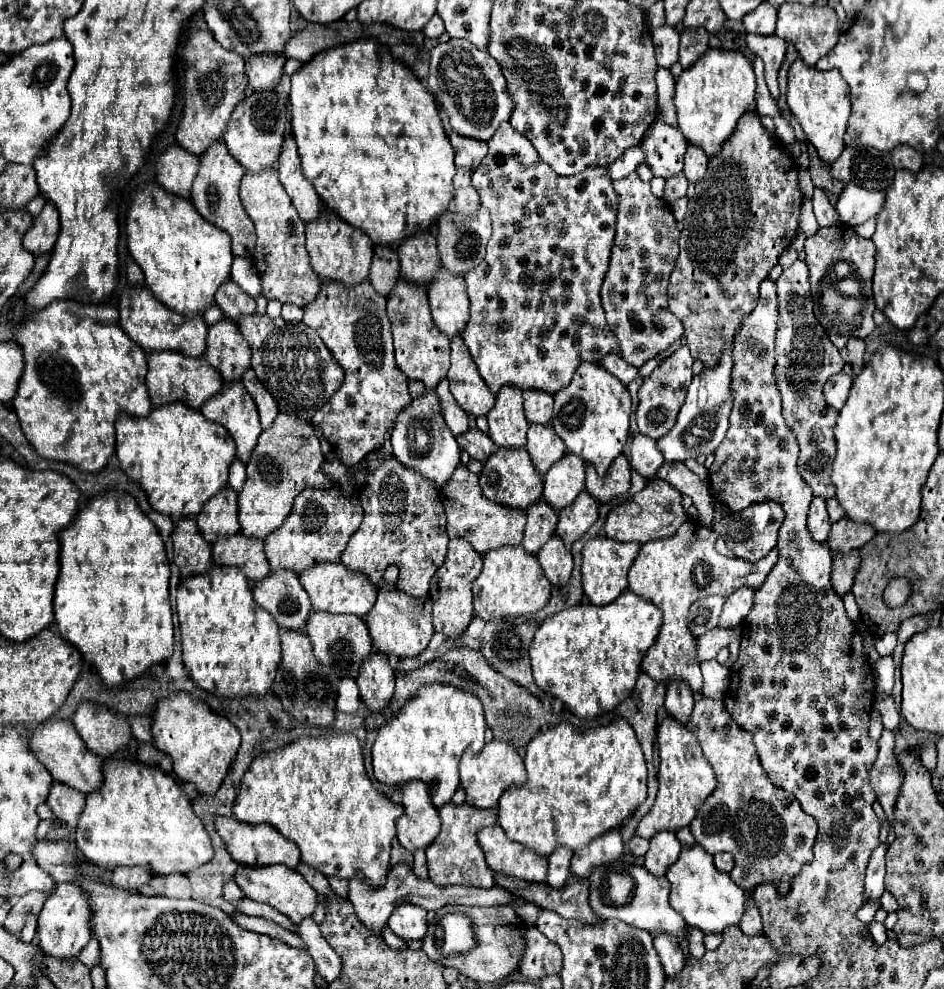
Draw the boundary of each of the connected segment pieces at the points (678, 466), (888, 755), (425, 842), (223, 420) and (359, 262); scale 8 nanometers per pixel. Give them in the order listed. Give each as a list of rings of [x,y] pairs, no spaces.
[[[663,463],[657,471],[657,477],[671,483],[679,493],[693,499],[693,505],[701,511],[701,525],[711,527],[713,523],[713,507],[709,485],[701,481],[685,463]]]
[[[883,729],[879,739],[879,757],[871,771],[871,785],[877,793],[877,801],[885,809],[885,817],[893,824],[895,799],[901,791],[901,769],[897,765],[897,757],[893,753],[895,733]]]
[[[411,781],[401,791],[405,813],[397,821],[397,839],[407,851],[415,853],[417,849],[427,849],[435,841],[441,829],[441,819],[431,805],[425,783]]]
[[[243,383],[225,385],[219,395],[211,397],[201,407],[201,413],[205,419],[223,425],[229,431],[237,443],[237,459],[247,463],[263,429],[257,407],[251,395],[245,391]]]
[[[325,211],[317,221],[307,223],[307,253],[313,271],[319,275],[321,281],[339,281],[345,287],[355,287],[369,277],[373,243],[363,231],[351,227],[335,213]]]

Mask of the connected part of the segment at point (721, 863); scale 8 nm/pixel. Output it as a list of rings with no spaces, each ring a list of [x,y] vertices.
[[[715,853],[715,867],[723,873],[729,873],[733,869],[733,857],[729,853]]]

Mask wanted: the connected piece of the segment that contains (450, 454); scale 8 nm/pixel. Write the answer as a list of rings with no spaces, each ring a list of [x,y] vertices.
[[[425,391],[423,397],[415,397],[411,405],[405,407],[405,411],[401,411],[391,435],[391,445],[393,455],[401,465],[417,471],[437,489],[441,489],[449,481],[455,467],[459,465],[461,447],[457,445],[455,437],[451,435],[451,431],[443,421],[435,391]]]

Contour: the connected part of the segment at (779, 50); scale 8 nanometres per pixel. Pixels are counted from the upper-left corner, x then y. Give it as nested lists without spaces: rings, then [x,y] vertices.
[[[747,35],[747,47],[753,55],[761,57],[765,63],[765,81],[769,85],[769,91],[775,99],[779,99],[779,83],[777,83],[777,71],[781,67],[781,61],[785,57],[787,43],[777,39],[777,35]]]

